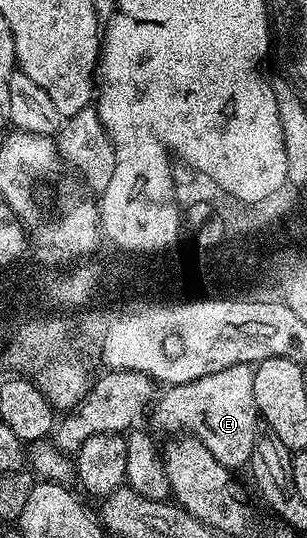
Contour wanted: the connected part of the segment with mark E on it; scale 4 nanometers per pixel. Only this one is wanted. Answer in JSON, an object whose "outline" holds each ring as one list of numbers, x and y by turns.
{"outline":[[252,365,232,366,187,384,168,387,164,391,166,394,162,398,160,395,152,407,154,424,161,430,192,434,204,444,207,452,211,452,211,456,215,456,215,460,219,460,219,464,230,468,248,467,253,446,259,437,259,411,255,404,253,372]]}

